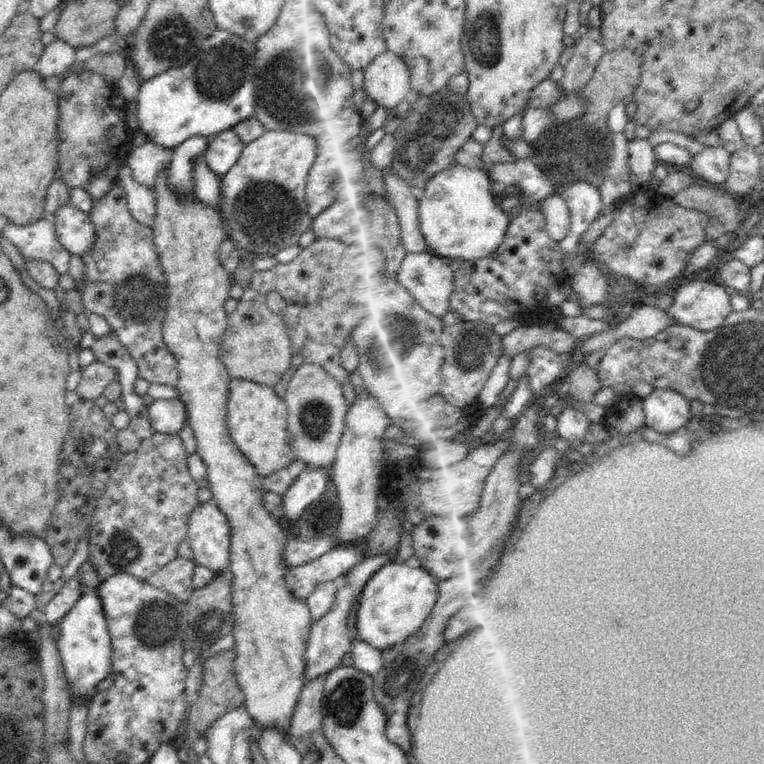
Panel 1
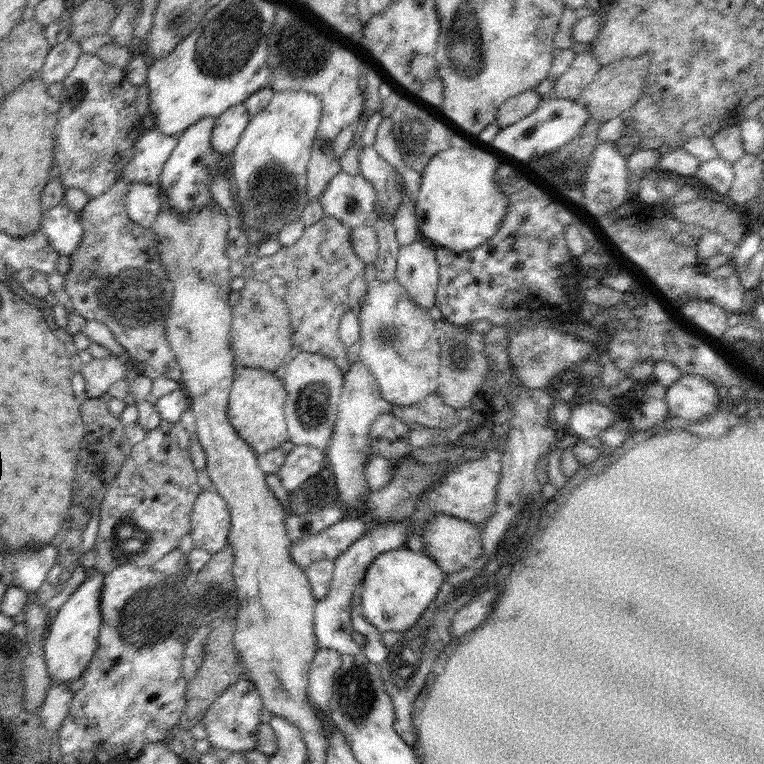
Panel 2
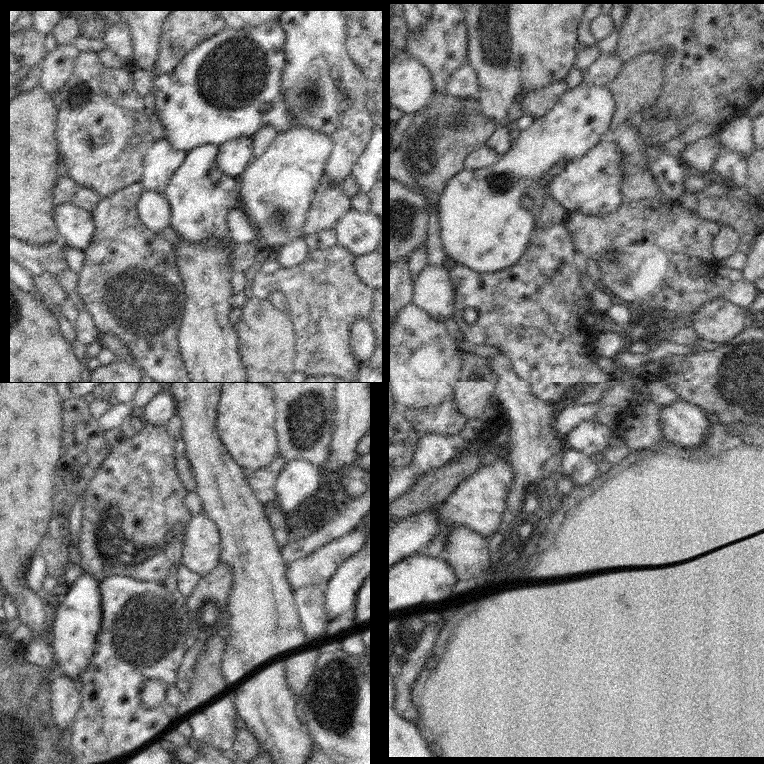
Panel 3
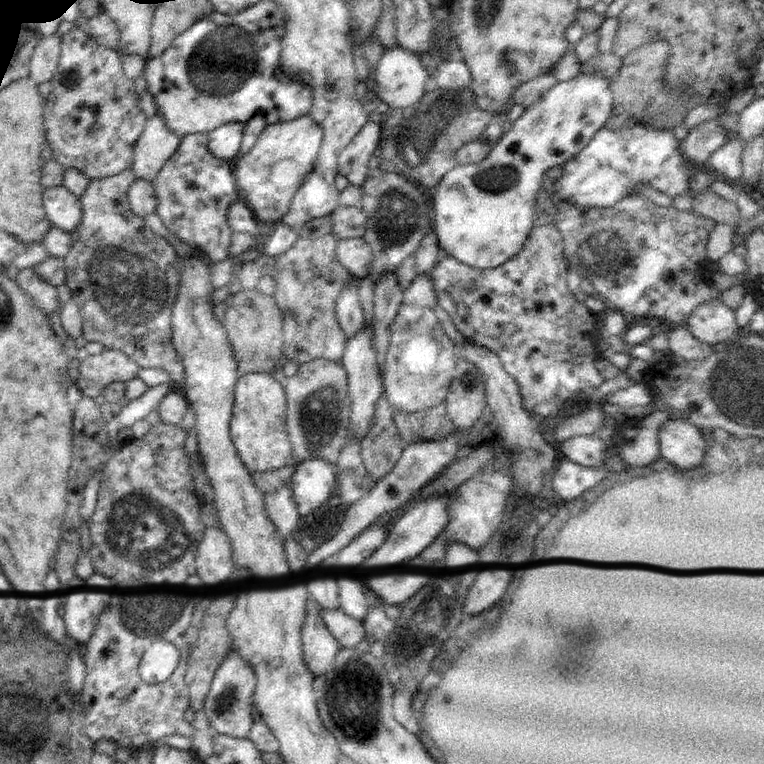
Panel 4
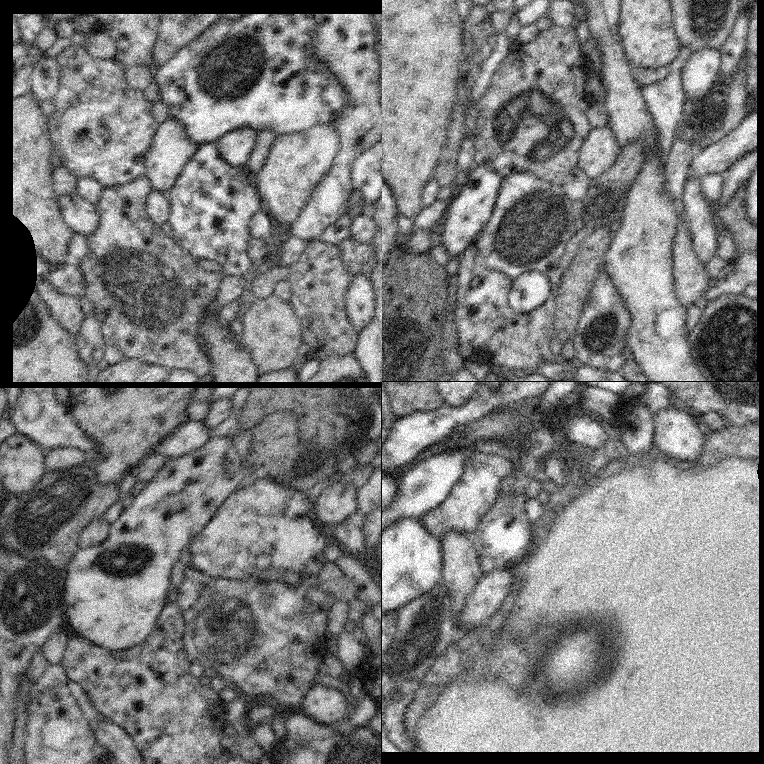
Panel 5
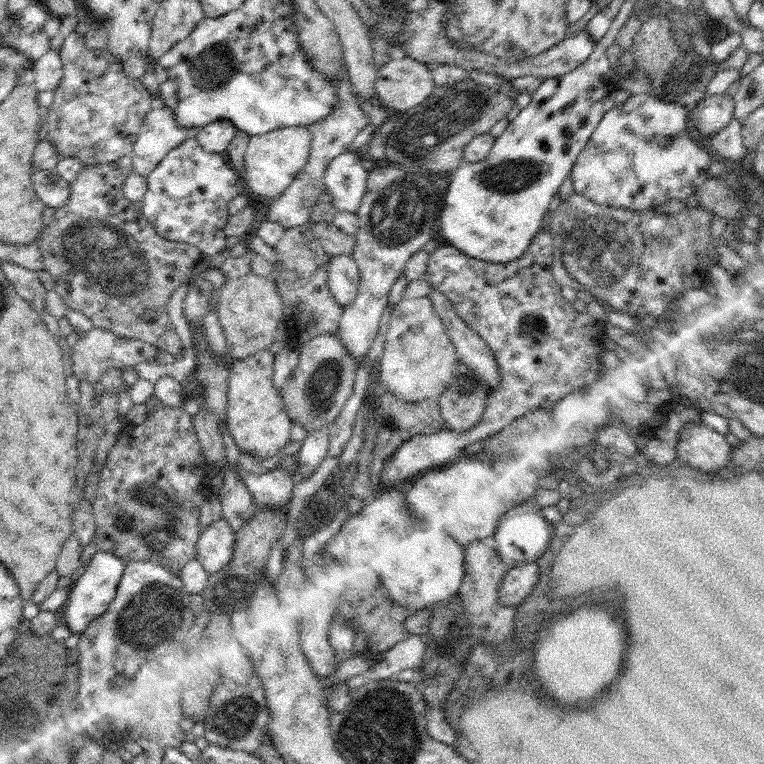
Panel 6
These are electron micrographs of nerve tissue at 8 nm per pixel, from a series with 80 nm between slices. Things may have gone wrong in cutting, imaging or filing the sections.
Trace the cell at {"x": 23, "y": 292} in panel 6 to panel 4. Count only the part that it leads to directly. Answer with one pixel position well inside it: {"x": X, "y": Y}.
{"x": 45, "y": 296}

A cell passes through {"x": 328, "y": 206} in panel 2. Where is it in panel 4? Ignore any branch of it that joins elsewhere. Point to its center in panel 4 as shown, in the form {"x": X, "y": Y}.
{"x": 348, "y": 224}

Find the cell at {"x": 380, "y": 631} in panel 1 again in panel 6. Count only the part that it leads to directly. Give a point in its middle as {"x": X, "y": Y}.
{"x": 422, "y": 566}

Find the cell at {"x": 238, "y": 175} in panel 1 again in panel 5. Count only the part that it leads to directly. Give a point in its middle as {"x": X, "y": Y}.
{"x": 298, "y": 163}

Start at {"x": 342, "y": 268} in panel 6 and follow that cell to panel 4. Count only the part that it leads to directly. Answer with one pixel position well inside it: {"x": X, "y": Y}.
{"x": 350, "y": 316}

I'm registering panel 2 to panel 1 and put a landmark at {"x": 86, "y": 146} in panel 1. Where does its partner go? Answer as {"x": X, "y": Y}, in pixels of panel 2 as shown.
{"x": 87, "y": 149}

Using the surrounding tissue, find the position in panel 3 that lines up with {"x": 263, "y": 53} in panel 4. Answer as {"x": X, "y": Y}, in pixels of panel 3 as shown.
{"x": 273, "y": 62}

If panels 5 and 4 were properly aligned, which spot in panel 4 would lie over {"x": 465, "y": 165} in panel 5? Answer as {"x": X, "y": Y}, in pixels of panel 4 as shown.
{"x": 83, "y": 565}

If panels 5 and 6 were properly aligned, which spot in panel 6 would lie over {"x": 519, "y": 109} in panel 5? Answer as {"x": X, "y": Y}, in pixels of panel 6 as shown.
{"x": 134, "y": 498}

